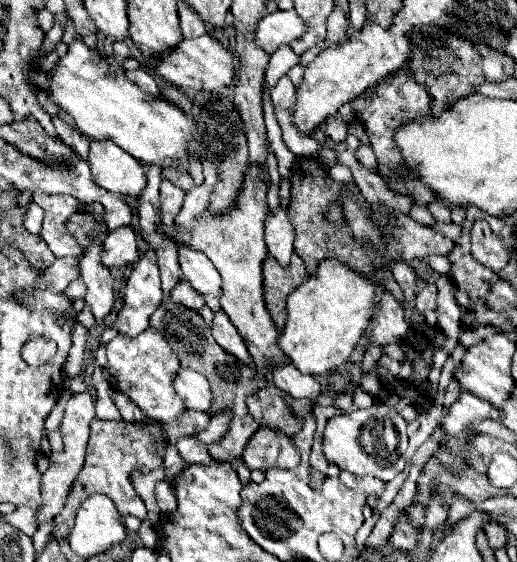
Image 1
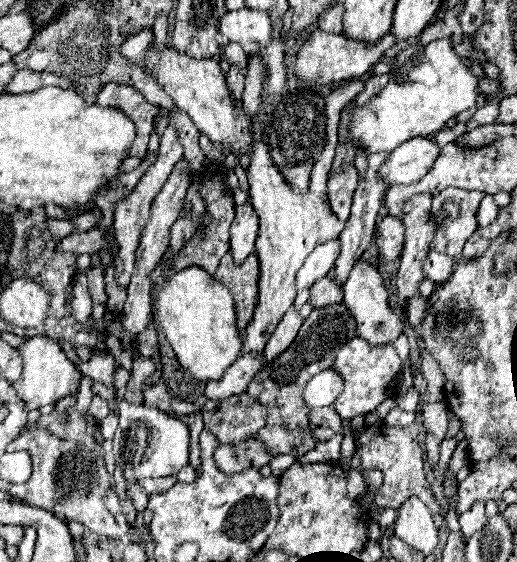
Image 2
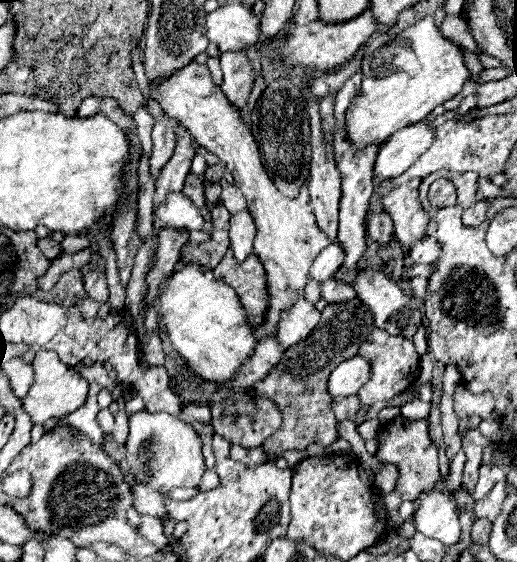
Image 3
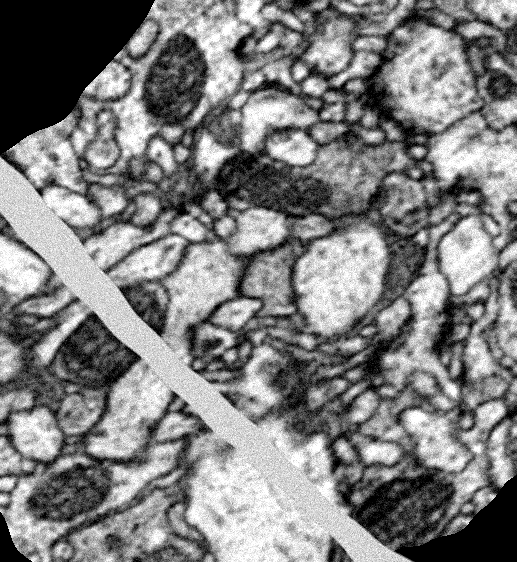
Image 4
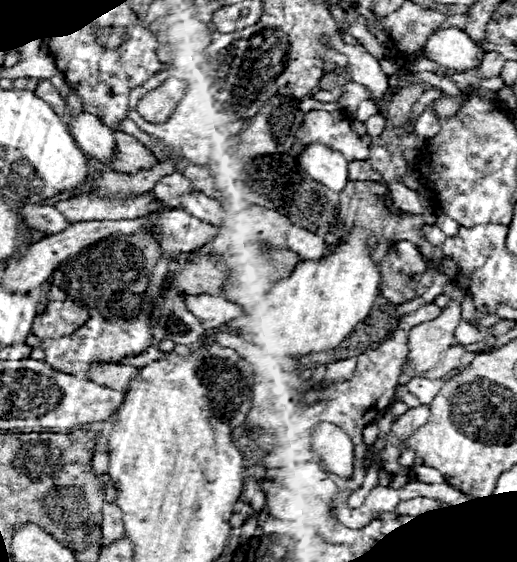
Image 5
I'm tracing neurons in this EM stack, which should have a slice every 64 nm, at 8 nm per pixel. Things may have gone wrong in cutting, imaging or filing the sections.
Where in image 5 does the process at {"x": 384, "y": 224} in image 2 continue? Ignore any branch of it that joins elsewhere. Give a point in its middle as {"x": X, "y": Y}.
{"x": 169, "y": 190}

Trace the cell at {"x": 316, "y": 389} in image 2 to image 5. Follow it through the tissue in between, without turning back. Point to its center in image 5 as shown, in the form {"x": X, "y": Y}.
{"x": 320, "y": 161}

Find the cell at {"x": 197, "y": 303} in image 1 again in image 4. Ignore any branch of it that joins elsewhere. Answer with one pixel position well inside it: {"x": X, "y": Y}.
{"x": 216, "y": 204}

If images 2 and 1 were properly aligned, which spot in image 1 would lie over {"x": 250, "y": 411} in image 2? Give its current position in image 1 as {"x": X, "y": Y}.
{"x": 265, "y": 408}

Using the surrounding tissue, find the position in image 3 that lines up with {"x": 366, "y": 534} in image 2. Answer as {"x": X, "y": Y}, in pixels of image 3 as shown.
{"x": 379, "y": 527}

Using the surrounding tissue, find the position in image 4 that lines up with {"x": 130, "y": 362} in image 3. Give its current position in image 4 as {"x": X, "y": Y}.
{"x": 421, "y": 327}

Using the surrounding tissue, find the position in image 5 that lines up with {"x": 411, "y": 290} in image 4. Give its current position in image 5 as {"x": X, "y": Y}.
{"x": 366, "y": 357}

